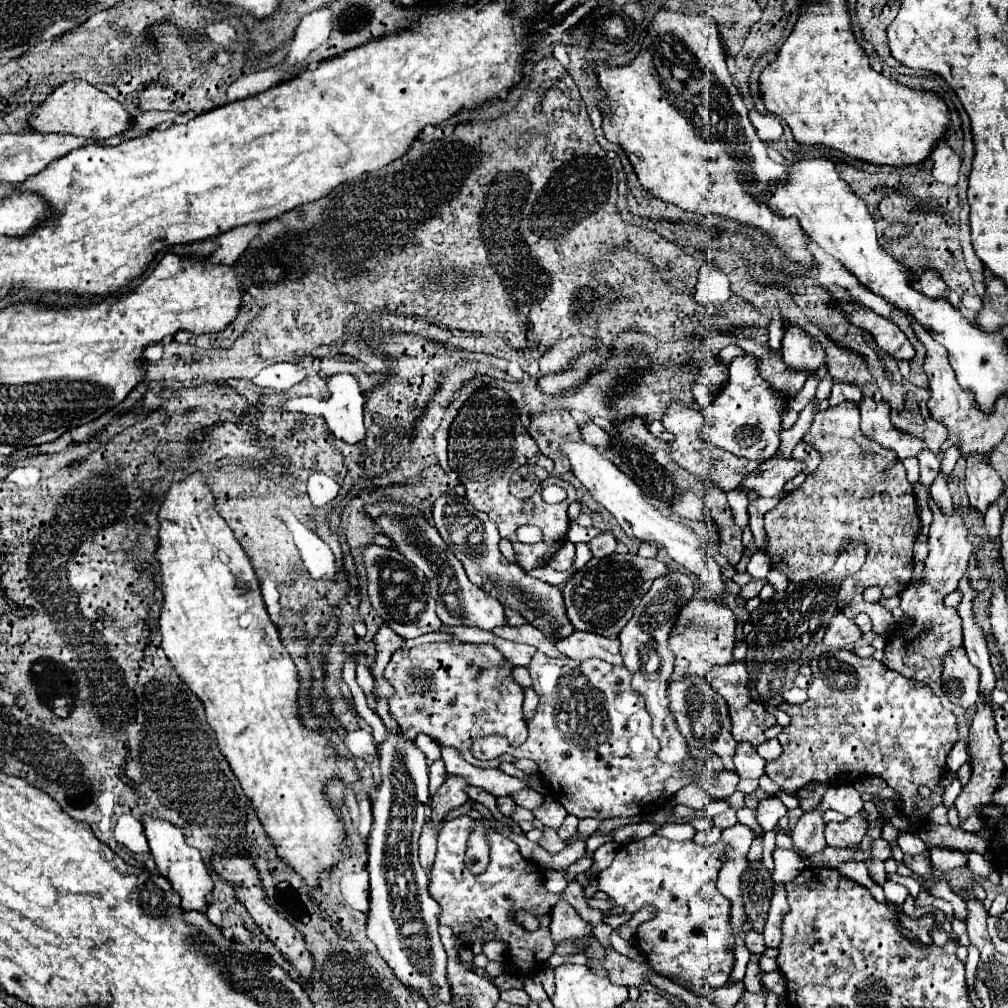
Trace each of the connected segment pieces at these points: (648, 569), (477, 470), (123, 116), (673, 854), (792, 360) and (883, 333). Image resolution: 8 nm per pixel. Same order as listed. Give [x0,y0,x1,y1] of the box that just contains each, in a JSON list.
[[563,554,669,636],[447,384,575,570],[29,80,133,140],[597,834,735,996],[781,324,825,372],[843,304,915,360]]

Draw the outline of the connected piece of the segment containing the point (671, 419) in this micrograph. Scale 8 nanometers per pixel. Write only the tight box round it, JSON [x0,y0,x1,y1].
[663,400,759,490]

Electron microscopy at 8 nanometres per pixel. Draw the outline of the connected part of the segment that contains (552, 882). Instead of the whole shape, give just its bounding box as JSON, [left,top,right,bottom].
[545,872,567,894]

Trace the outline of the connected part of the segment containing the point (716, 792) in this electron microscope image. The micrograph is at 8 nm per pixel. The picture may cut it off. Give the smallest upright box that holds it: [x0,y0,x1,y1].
[703,770,739,798]

